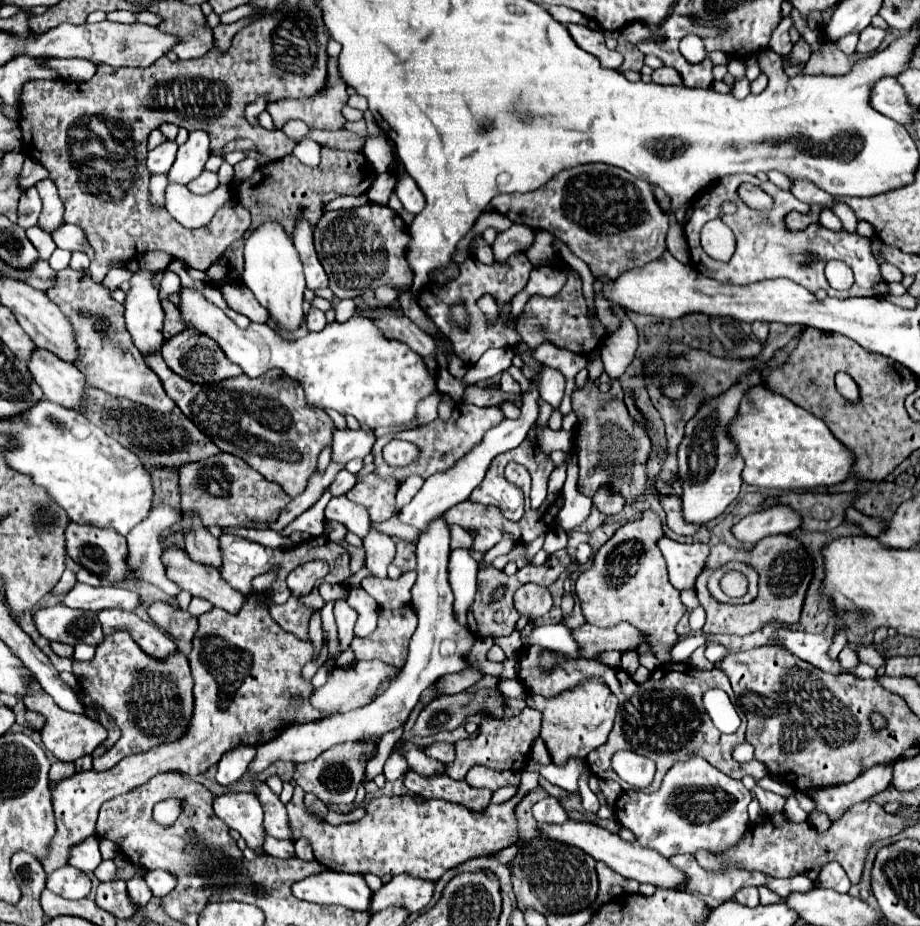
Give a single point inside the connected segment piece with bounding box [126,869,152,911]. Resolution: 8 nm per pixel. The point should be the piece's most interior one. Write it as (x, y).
(138, 891)

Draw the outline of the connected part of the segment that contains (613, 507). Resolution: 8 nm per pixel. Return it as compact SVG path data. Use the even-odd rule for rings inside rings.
M598 491L596 497L592 497L592 501L594 501L594 507L606 517L618 515L624 507L624 499L620 499L620 495L612 495L610 491Z

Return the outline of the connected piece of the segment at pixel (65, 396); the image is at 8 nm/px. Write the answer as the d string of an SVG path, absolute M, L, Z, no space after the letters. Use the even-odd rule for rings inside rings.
M36 347L28 359L28 371L48 401L60 403L68 409L80 409L86 381L74 365L62 361L52 351Z

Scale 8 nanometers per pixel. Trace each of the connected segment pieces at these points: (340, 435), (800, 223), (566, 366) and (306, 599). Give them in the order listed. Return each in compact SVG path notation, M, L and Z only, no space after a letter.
M336 431L334 445L332 445L332 461L346 465L352 459L364 459L372 451L372 443L376 441L374 435L358 431Z
M812 205L812 213L808 213L808 215L802 215L802 213L796 213L796 211L788 213L788 215L784 217L788 229L804 229L804 227L808 227L808 223L816 223L822 207L824 207L824 205Z
M520 341L516 345L516 353L530 353L534 359L540 359L548 367L554 367L554 369L558 369L558 371L562 371L566 375L566 379L568 379L566 397L564 397L564 401L562 401L562 405L558 409L560 409L562 415L568 415L572 411L572 407L570 407L570 393L572 393L572 387L574 387L574 375L580 369L586 367L586 357L580 355L580 353L572 353L572 351L566 351L566 349L558 349L552 343L542 343L536 349L532 349L524 341Z
M312 589L308 595L302 595L302 597L300 597L300 603L304 603L306 607L312 607L312 609L322 609L324 599L318 595L316 589Z

